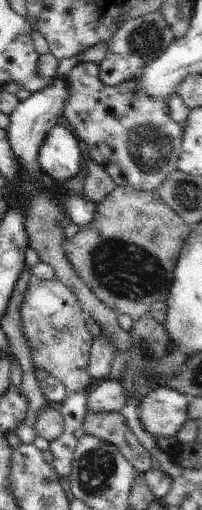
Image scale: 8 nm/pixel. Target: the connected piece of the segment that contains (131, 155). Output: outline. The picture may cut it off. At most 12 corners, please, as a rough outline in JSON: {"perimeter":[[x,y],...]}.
{"perimeter":[[100,63],[66,75],[63,114],[118,186],[156,191],[185,123]]}

